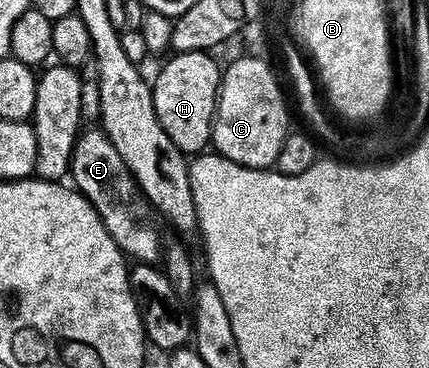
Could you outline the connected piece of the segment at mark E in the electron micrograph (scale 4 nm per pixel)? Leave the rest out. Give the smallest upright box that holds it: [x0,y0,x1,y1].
[70,129,162,264]

